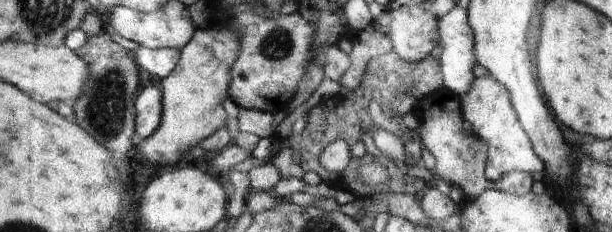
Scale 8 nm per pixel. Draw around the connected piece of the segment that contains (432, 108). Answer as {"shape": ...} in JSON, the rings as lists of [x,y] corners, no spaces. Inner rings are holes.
{"shape":[[[444,85],[435,93],[423,98],[417,107],[416,116],[419,120],[419,135],[423,147],[434,157],[434,175],[444,179],[449,185],[460,187],[462,191],[475,199],[484,191],[494,189],[509,192],[515,195],[525,195],[531,192],[532,177],[527,172],[506,173],[495,181],[486,178],[486,165],[488,162],[487,144],[475,134],[465,134],[461,113],[463,97],[448,90]]]}

